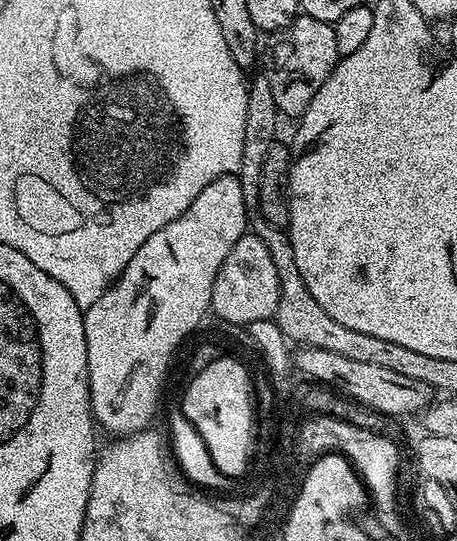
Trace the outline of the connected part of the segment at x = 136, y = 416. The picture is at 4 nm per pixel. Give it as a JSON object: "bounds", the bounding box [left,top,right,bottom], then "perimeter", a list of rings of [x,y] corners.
{"bounds":[84,175,249,435],"perimeter":[[[236,175],[219,177],[202,187],[190,207],[186,207],[178,219],[166,223],[166,227],[154,231],[154,235],[150,235],[150,239],[146,239],[146,243],[134,251],[134,259],[126,263],[108,290],[90,308],[84,310],[92,415],[95,424],[103,432],[105,429],[112,433],[108,435],[137,433],[153,424],[152,416],[160,401],[160,388],[168,377],[168,364],[171,363],[176,348],[195,331],[204,312],[209,312],[214,279],[226,255],[230,255],[230,247],[234,247],[234,243],[238,243],[238,239],[249,228],[249,202],[244,195],[244,185],[238,178]]]}

